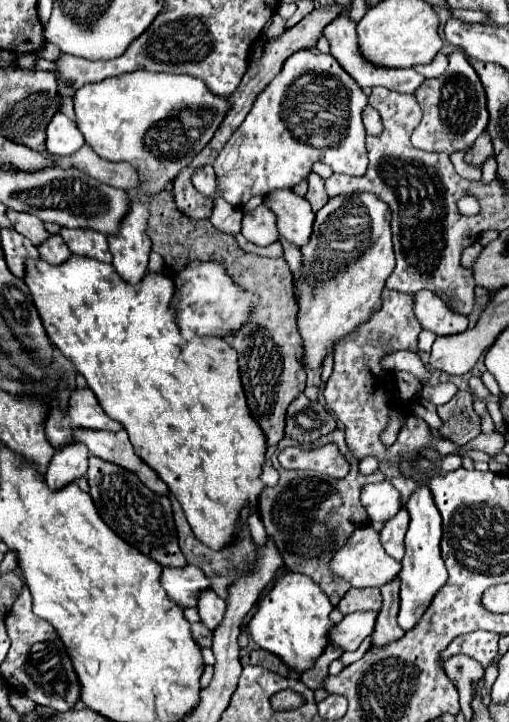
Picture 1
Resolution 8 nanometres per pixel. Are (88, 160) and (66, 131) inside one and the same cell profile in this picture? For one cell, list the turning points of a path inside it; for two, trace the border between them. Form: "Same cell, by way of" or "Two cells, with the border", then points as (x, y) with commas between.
Two cells, with the border (49, 153), (61, 156), (70, 156), (71, 154), (77, 153), (77, 150), (79, 150), (79, 148), (82, 148), (85, 144)

